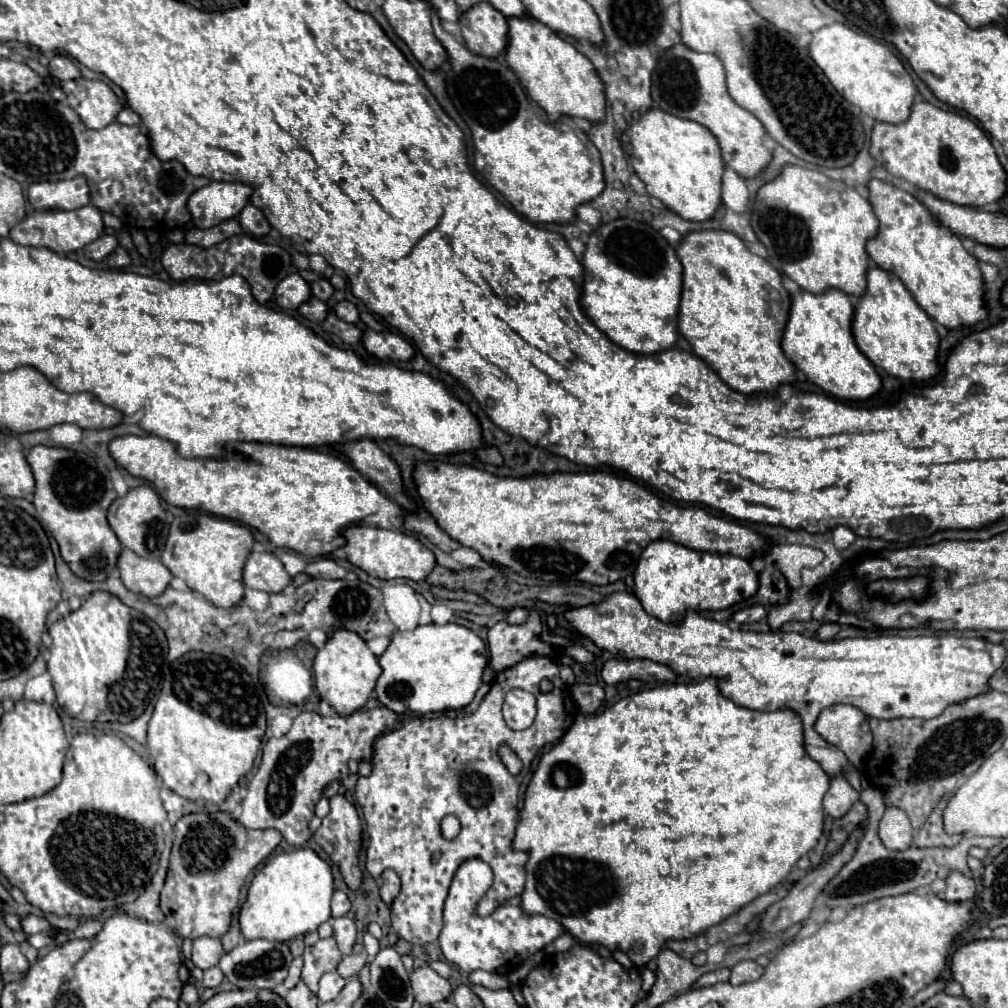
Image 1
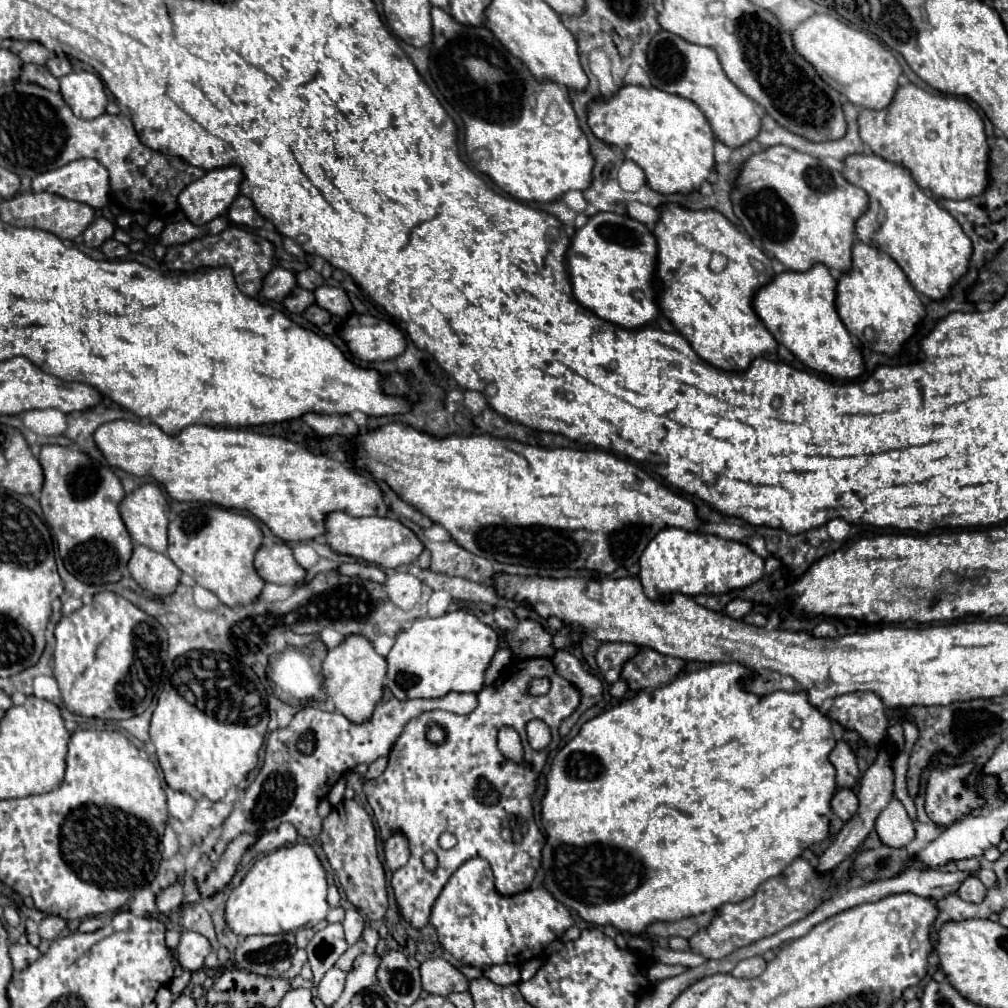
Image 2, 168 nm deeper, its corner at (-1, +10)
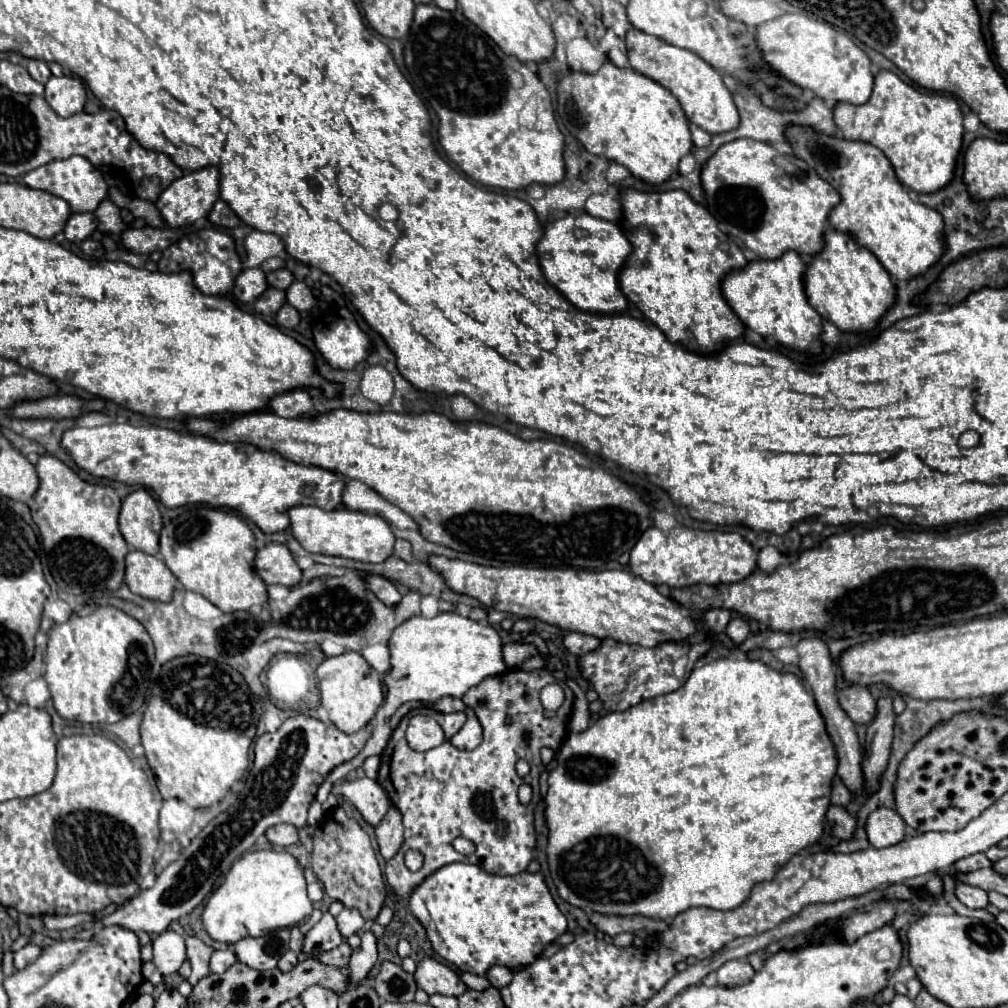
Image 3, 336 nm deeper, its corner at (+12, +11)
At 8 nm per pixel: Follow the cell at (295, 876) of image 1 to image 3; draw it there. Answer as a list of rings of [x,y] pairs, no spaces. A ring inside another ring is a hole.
[[[259,850],[259,852],[247,852],[243,854],[231,870],[225,874],[225,880],[219,888],[215,888],[205,904],[203,910],[203,926],[207,934],[225,944],[235,944],[241,938],[247,936],[263,936],[277,928],[291,928],[301,922],[305,922],[313,912],[313,904],[307,896],[307,882],[303,878],[303,870],[297,864],[297,860],[287,852],[275,852],[275,850]]]

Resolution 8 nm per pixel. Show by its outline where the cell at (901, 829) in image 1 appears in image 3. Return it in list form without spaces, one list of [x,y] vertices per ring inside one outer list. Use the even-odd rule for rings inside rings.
[[[877,808],[871,812],[865,830],[873,848],[893,846],[905,838],[905,822],[891,808]]]

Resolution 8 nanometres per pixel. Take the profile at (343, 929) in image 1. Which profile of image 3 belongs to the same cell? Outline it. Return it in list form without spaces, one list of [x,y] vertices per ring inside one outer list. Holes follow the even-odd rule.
[[[343,908],[341,914],[337,916],[337,924],[339,924],[339,932],[343,938],[349,938],[351,934],[359,934],[365,920],[361,918],[361,912],[359,910],[353,910],[353,908]]]

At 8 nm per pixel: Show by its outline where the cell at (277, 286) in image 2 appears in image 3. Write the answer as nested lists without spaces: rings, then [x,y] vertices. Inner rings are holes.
[[[243,268],[233,286],[233,294],[241,302],[255,302],[267,290],[265,272],[261,268]]]

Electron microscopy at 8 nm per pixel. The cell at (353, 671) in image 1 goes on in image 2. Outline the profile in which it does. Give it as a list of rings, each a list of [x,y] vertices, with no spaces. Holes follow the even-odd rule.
[[[348,635],[338,647],[328,649],[328,655],[322,663],[324,687],[328,697],[332,697],[336,709],[354,723],[370,719],[376,703],[382,699],[384,677],[386,677],[386,659],[376,653],[372,643],[362,635]]]

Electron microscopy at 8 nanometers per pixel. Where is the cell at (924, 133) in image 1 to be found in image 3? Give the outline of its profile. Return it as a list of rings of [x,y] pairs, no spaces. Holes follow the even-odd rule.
[[[881,70],[875,76],[875,86],[873,86],[873,94],[871,98],[861,104],[861,106],[853,106],[849,102],[839,102],[835,104],[833,110],[833,120],[839,126],[841,134],[847,140],[859,140],[859,142],[869,142],[873,146],[877,146],[893,164],[897,180],[919,192],[919,194],[929,194],[933,190],[941,190],[941,186],[947,186],[953,178],[953,170],[955,170],[955,160],[957,154],[961,150],[961,140],[963,140],[964,116],[957,99],[951,94],[938,94],[921,92],[917,87],[903,82],[897,74],[889,72],[889,70]]]

